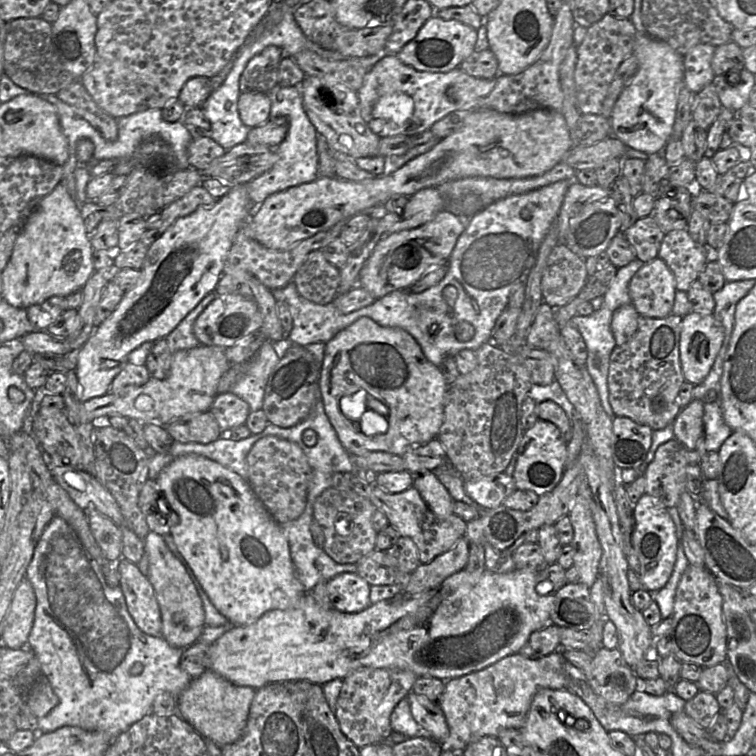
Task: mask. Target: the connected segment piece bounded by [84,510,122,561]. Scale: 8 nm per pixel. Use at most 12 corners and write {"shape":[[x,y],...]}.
{"shape":[[96,510],[84,511],[104,556],[122,558],[122,531]]}

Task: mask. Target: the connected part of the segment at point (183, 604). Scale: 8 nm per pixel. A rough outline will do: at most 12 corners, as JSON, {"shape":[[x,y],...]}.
{"shape":[[163,536],[143,541],[161,636],[186,648],[206,626],[202,600]]}

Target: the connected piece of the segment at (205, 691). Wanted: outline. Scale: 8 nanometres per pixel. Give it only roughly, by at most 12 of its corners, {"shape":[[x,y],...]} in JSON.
{"shape":[[211,669],[177,713],[220,748],[245,729],[255,690]]}

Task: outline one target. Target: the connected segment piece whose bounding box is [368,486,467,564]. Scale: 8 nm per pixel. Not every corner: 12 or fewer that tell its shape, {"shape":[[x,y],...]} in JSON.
{"shape":[[374,486],[368,499],[421,564],[450,550],[467,522],[439,519],[414,486]]}

